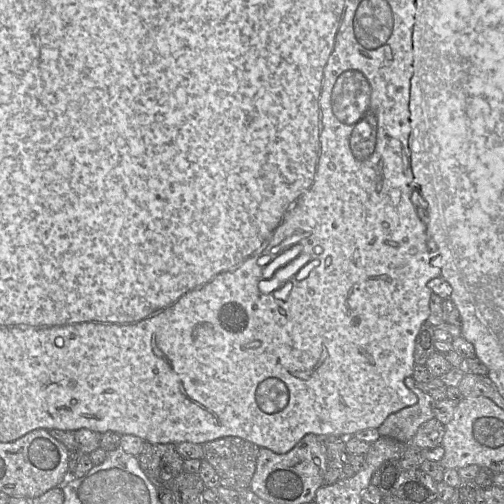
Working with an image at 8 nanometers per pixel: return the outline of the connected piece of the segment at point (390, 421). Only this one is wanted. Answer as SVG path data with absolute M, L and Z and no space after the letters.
M413 377L404 380L405 385L417 396L415 405L390 414L378 428L381 437L410 443L419 426L434 417L433 398L425 391L425 384L417 383Z

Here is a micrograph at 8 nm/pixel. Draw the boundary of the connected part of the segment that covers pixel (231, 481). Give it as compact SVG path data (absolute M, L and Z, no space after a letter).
M226 436L206 442L202 444L202 447L204 459L216 471L221 486L235 490L250 488L260 447L252 442L234 436Z

